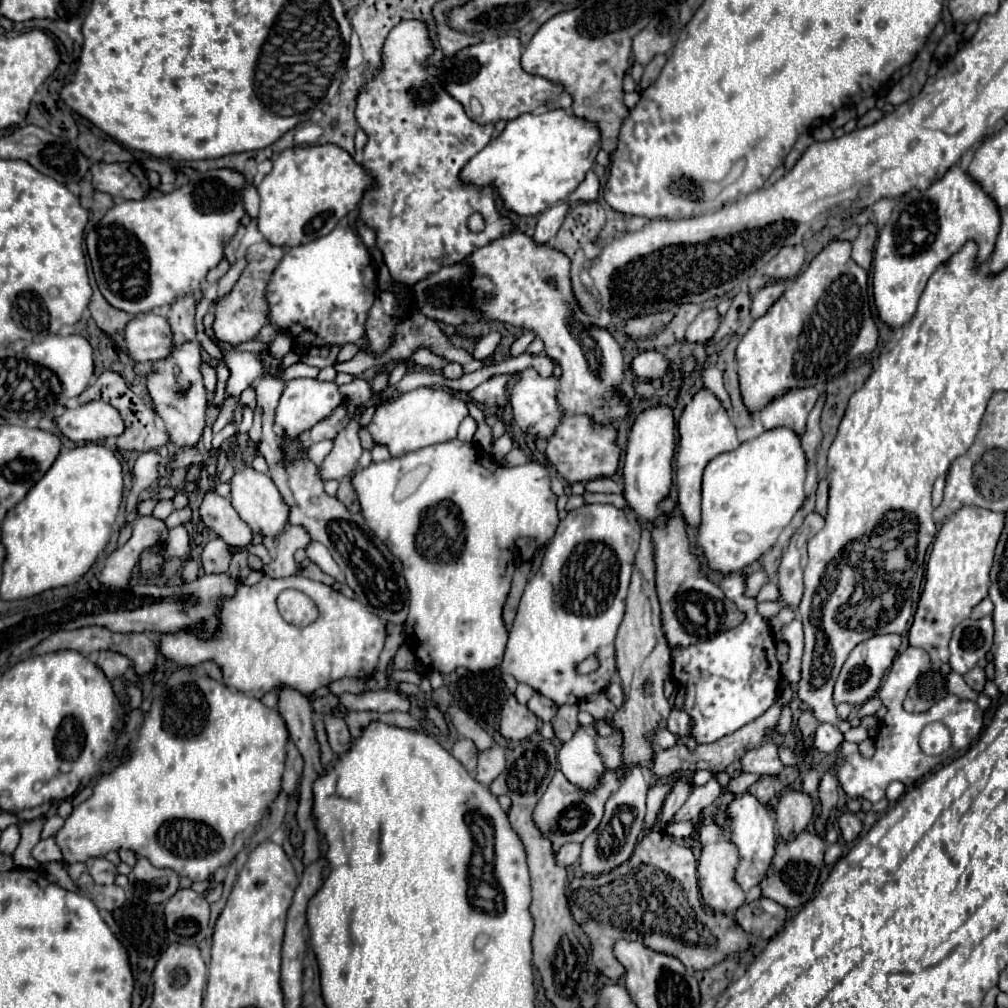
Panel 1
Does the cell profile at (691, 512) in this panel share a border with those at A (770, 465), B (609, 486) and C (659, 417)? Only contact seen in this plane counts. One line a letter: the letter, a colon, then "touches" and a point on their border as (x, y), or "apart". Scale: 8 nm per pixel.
A: touches (702, 475)
B: apart
C: touches (676, 450)

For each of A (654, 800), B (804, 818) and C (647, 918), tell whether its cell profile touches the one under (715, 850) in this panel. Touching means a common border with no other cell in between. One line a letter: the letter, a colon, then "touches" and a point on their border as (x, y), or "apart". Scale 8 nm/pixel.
A: apart
B: apart
C: touches (701, 895)

